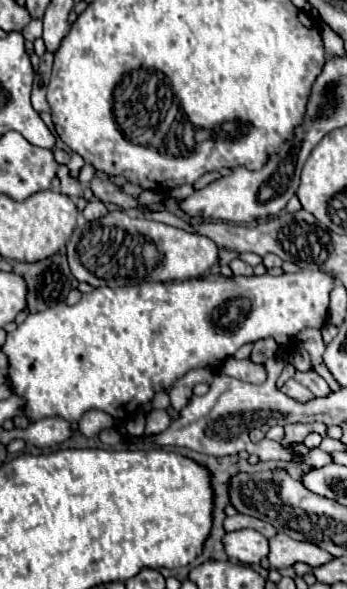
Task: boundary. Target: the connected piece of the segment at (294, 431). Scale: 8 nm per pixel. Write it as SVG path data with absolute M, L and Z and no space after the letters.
M293 423L285 425L285 437L281 443L303 443L309 433L318 433L322 437L327 436L327 425L325 423Z

